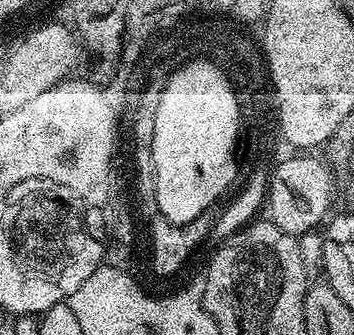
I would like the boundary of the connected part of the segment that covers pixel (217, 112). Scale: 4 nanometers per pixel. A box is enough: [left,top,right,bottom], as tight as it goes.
[149,64,240,226]

